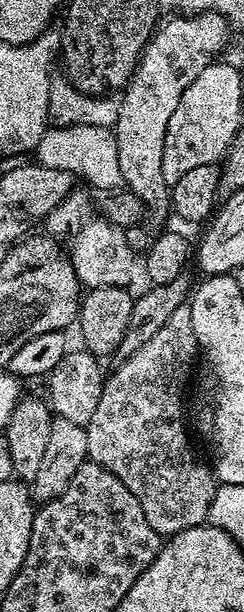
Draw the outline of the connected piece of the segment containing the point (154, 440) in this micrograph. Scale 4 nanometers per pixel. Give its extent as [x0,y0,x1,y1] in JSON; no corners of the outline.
[84,304,219,539]

